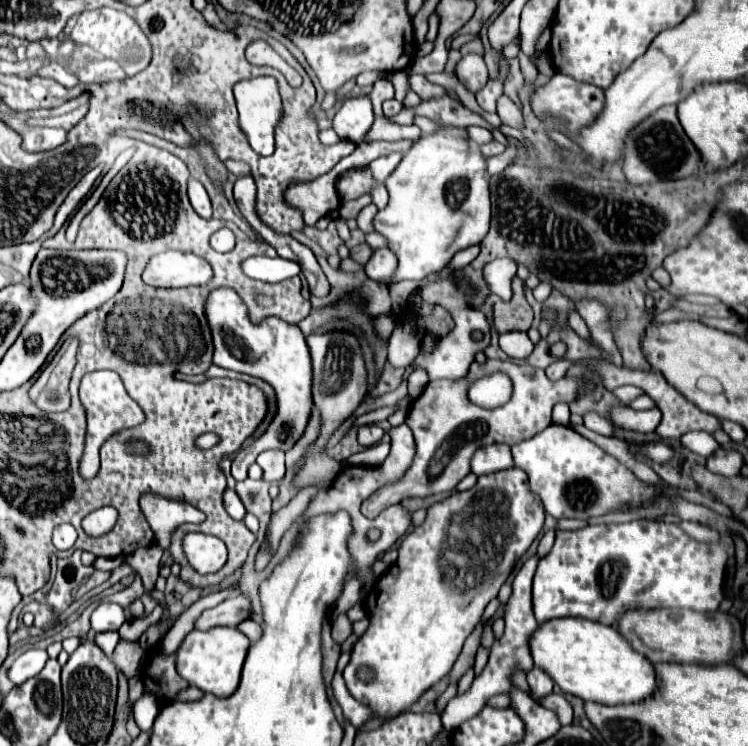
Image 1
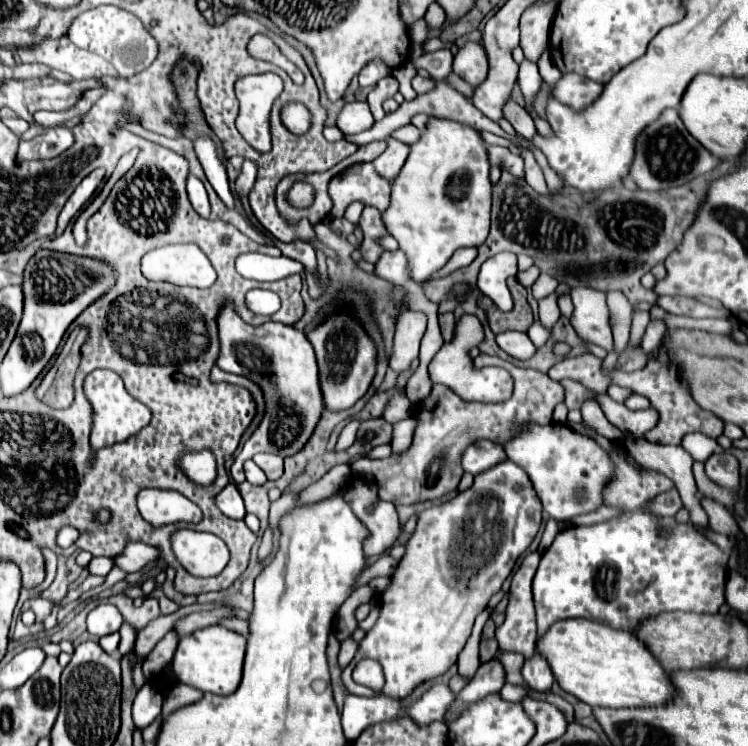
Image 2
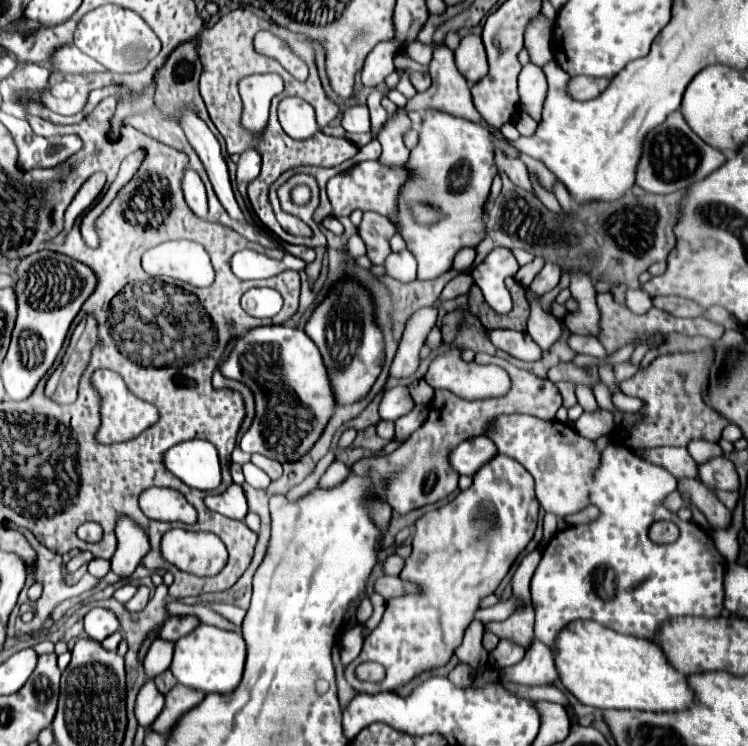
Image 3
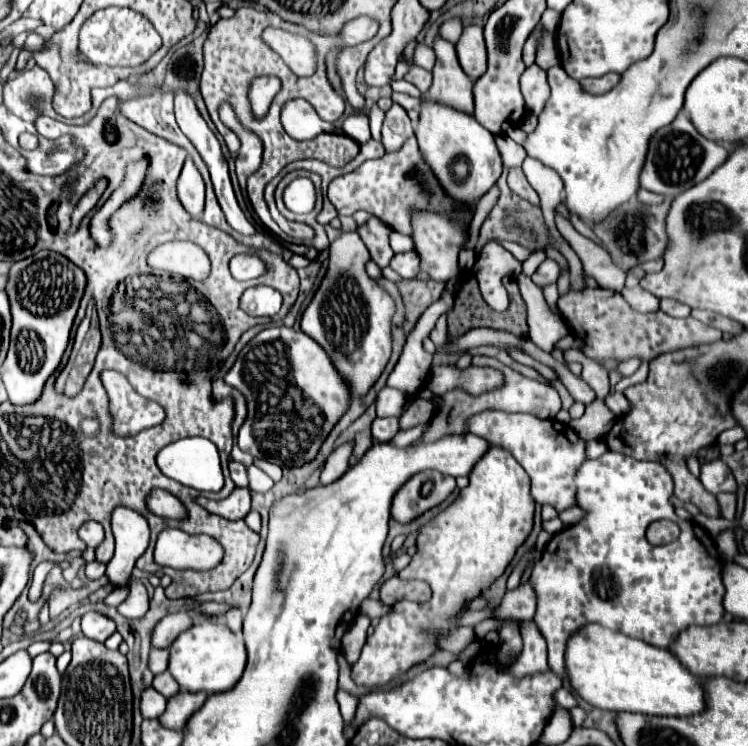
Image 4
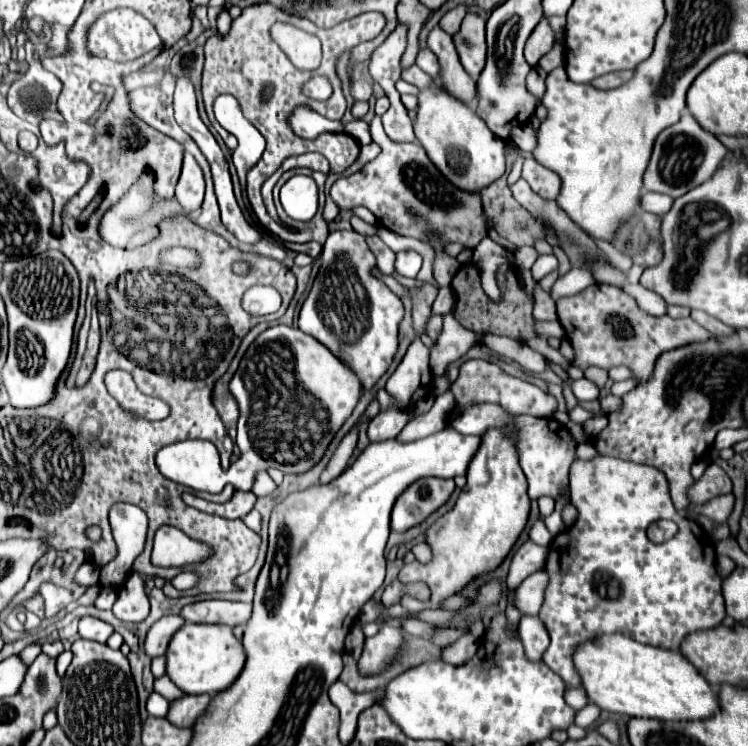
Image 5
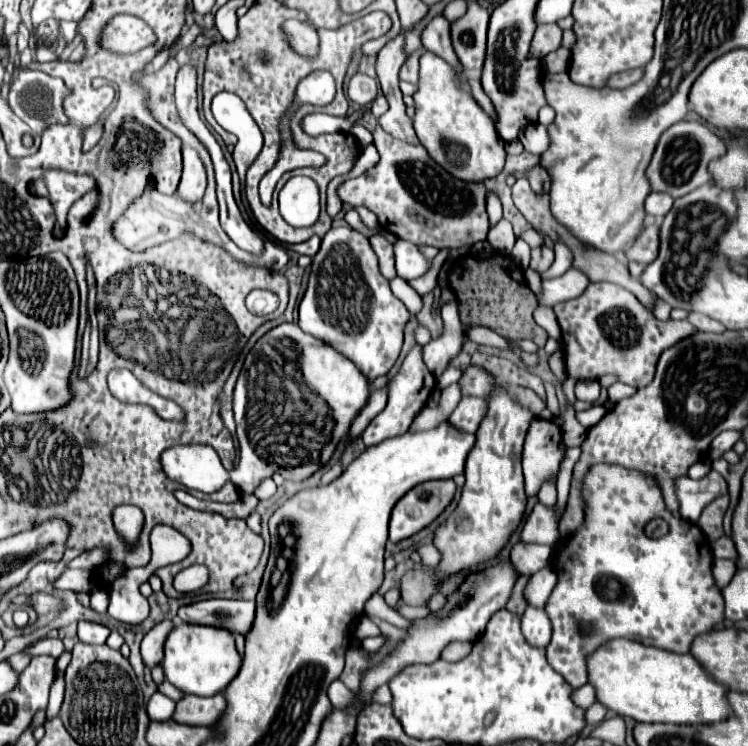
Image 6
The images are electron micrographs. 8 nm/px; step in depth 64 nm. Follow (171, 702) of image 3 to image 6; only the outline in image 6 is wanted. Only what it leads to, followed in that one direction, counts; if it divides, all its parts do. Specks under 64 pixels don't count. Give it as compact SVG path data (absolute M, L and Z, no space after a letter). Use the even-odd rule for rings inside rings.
M222 694L210 698L185 695L182 700L176 702L176 714L172 716L172 720L188 726L210 726L220 718L224 708L226 700Z

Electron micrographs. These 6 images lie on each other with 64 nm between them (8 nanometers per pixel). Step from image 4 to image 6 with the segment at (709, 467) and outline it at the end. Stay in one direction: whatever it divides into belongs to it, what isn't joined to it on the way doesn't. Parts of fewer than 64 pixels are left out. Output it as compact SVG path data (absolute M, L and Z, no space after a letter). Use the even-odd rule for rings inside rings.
M710 470L700 480L692 480L692 478L678 478L676 480L680 514L688 522L698 522L704 506L710 504L714 498L724 496L726 492L728 492L728 484L726 484L724 476L718 474L716 470Z

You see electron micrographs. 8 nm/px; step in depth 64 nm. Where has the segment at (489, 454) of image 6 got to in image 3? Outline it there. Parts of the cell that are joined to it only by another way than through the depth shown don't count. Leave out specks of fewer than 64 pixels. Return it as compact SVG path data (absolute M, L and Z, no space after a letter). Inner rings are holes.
M498 454L474 474L474 482L468 490L462 490L446 506L430 510L422 518L418 518L414 524L412 554L404 560L400 578L416 584L420 592L418 596L400 596L400 598L390 598L386 602L386 612L382 616L382 622L364 638L360 656L346 666L344 670L346 682L356 692L366 692L366 694L396 692L400 686L408 684L414 676L446 666L454 650L462 644L464 632L474 620L474 614L480 608L482 598L486 598L488 594L494 594L494 590L504 580L504 576L508 574L518 554L532 540L538 524L538 510L540 510L540 504L536 502L532 476L516 460L504 454ZM366 660L378 662L386 668L384 682L364 684L354 676L354 668Z

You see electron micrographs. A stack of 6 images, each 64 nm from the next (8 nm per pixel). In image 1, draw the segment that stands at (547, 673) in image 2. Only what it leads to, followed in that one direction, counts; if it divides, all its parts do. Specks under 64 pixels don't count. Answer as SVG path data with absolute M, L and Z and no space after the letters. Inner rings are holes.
M534 666L534 668L528 672L526 678L528 678L528 686L530 686L530 696L534 698L534 702L538 702L540 698L552 694L554 682L552 682L552 678L550 678L548 674L544 674L540 668Z

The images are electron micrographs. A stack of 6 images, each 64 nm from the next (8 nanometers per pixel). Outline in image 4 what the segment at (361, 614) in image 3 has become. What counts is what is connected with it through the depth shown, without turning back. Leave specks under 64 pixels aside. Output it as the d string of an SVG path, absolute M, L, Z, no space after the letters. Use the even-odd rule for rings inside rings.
M368 597L360 606L360 613L367 615L370 619L382 618L392 611L392 607L384 605L381 601Z

